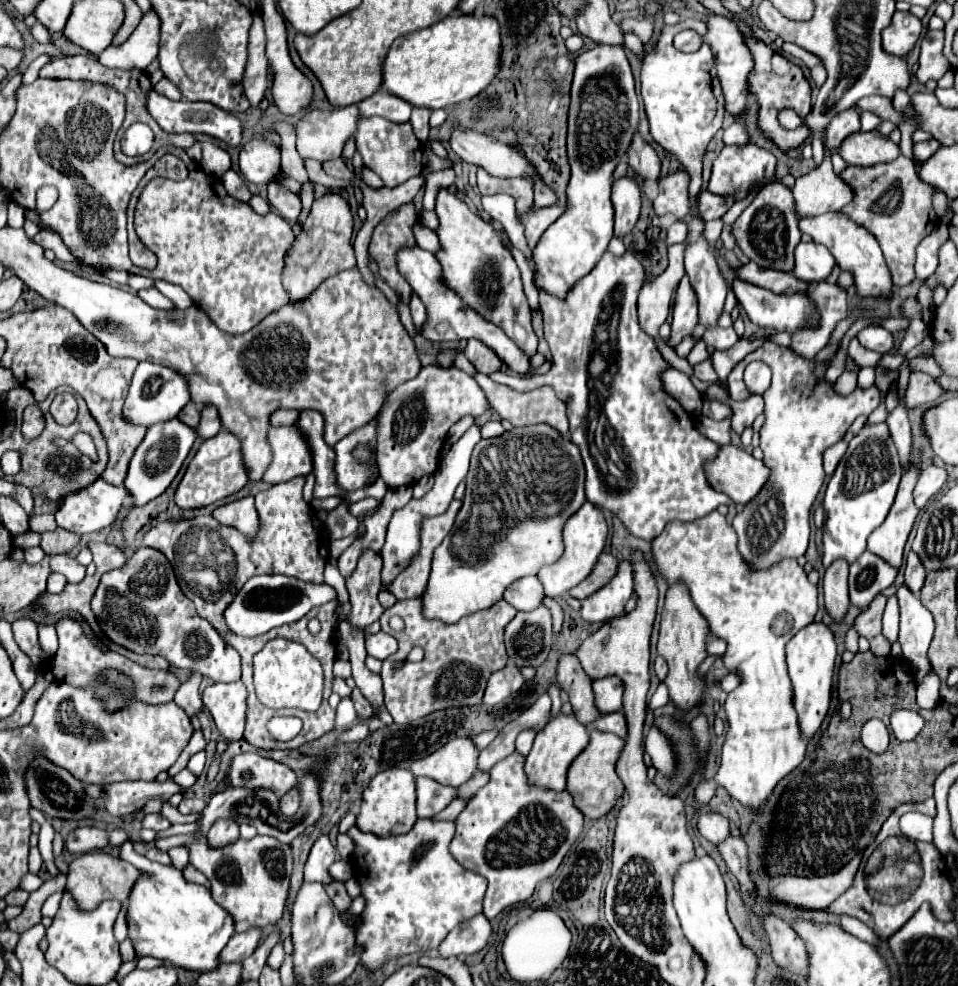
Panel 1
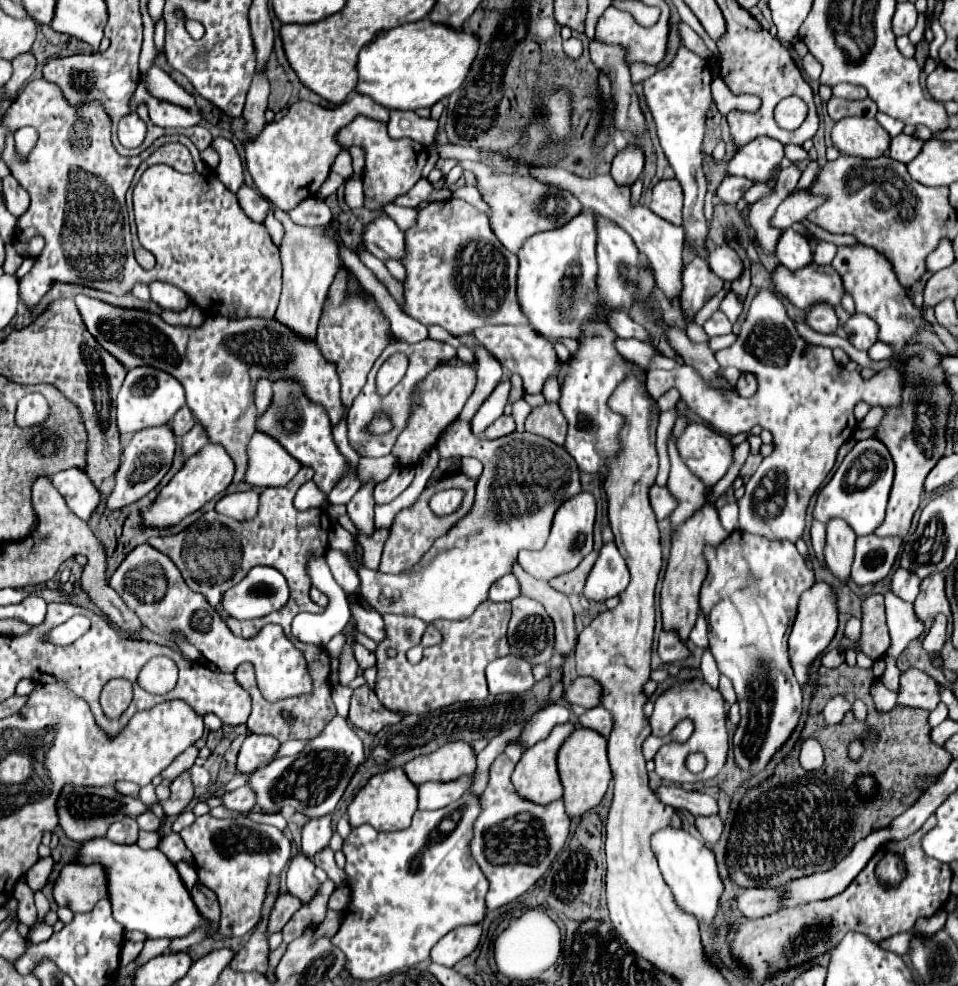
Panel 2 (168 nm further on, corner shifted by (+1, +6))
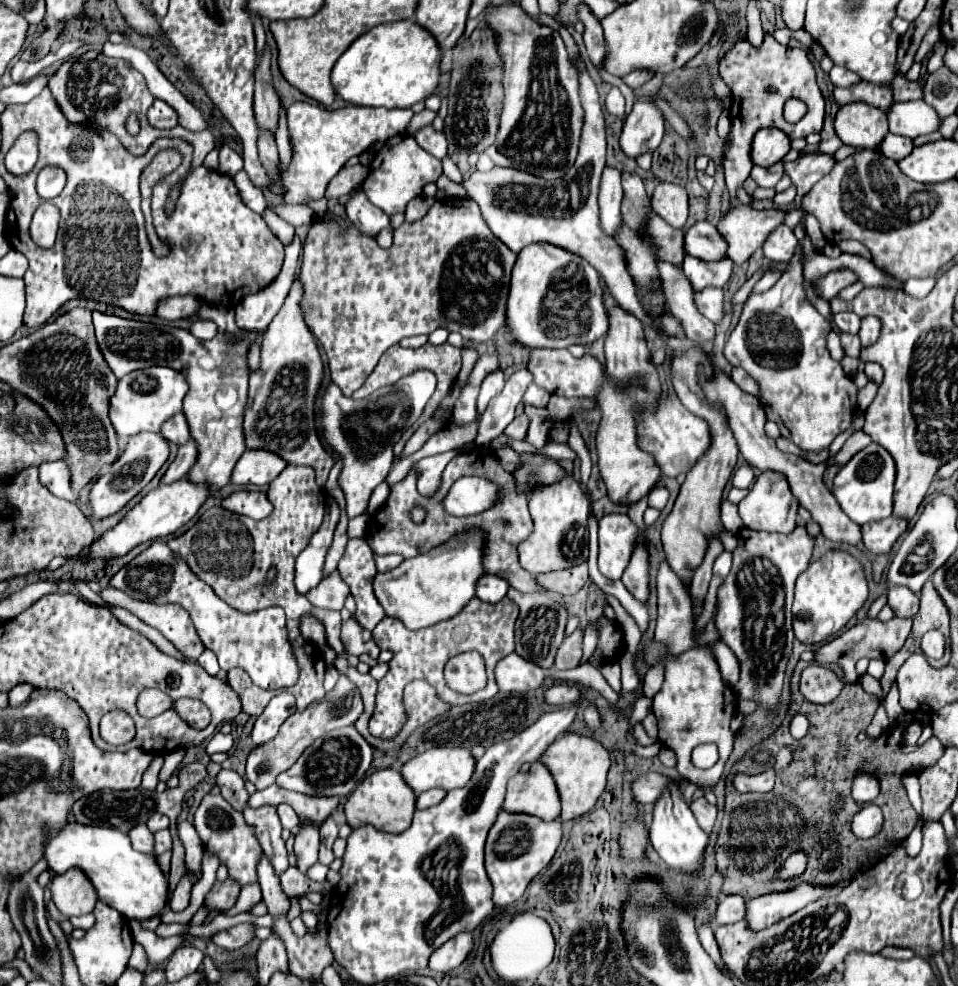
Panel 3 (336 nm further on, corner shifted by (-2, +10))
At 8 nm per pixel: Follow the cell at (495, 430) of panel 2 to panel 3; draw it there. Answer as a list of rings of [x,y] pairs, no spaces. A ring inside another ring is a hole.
[[[519,415],[507,425],[505,435],[509,435],[511,439],[525,439],[527,437],[527,427],[529,427],[529,417],[527,415]]]

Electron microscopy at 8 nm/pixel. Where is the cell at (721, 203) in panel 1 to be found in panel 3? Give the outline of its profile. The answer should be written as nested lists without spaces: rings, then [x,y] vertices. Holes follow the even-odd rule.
[[[783,161],[771,165],[771,167],[753,167],[751,177],[757,181],[759,187],[775,187],[777,181],[783,177]]]

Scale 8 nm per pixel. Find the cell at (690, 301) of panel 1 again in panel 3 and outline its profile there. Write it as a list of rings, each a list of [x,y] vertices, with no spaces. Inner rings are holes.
[[[687,255],[683,261],[683,273],[695,291],[701,291],[705,287],[723,287],[731,277],[731,269],[731,259],[723,259],[719,263],[705,263],[697,257]]]

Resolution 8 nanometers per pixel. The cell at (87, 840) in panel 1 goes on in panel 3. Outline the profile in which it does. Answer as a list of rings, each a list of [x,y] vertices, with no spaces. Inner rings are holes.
[[[137,825],[129,831],[129,839],[133,843],[133,847],[141,853],[149,853],[149,855],[155,855],[153,853],[153,833],[147,829],[147,825]]]

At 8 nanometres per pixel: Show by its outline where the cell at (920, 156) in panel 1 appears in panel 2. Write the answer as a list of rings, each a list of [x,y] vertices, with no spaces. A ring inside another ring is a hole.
[[[898,135],[890,143],[890,157],[898,159],[902,163],[910,163],[924,147],[926,141],[914,137],[914,135]]]

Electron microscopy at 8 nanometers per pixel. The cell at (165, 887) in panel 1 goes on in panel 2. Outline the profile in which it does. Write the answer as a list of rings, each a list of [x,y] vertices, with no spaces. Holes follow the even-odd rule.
[[[104,837],[82,843],[80,863],[102,863],[108,873],[108,891],[114,919],[130,931],[142,931],[146,941],[180,939],[204,927],[206,937],[212,937],[212,925],[200,915],[190,891],[182,883],[176,863],[158,849],[140,849],[138,845],[118,845]]]

